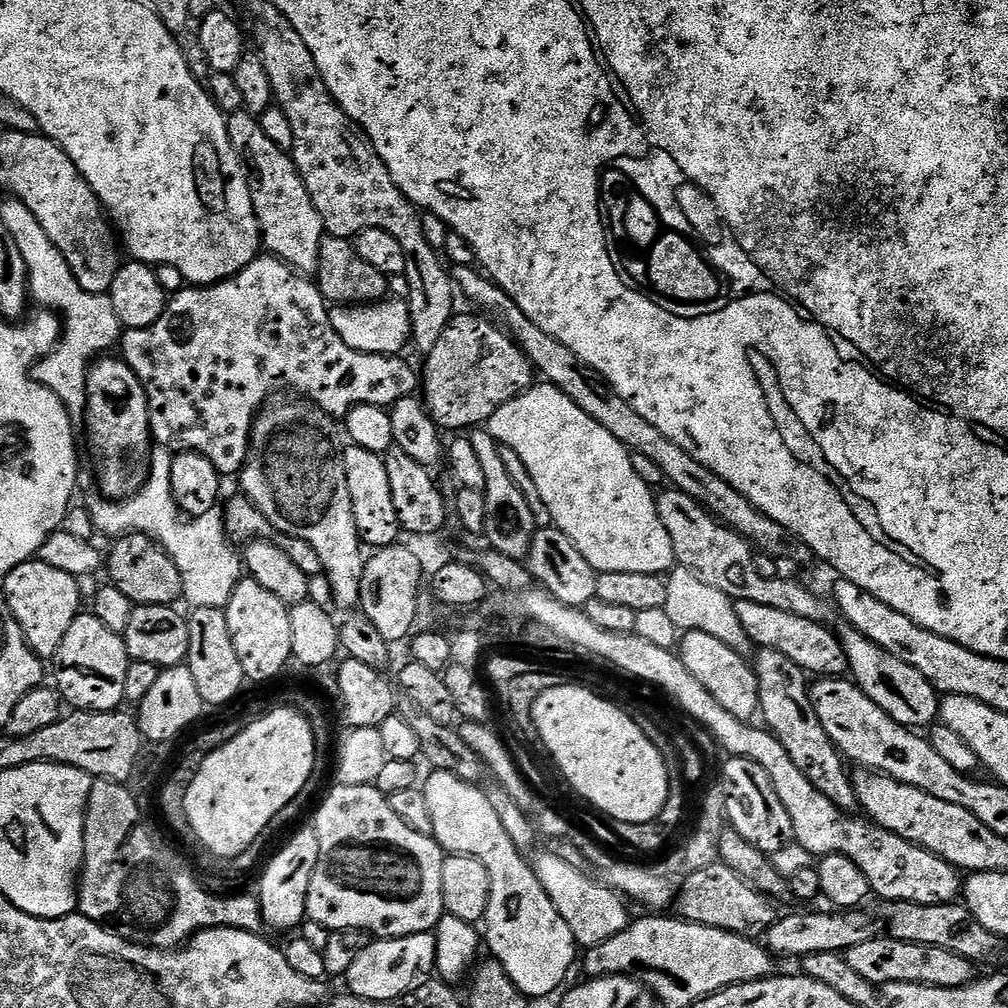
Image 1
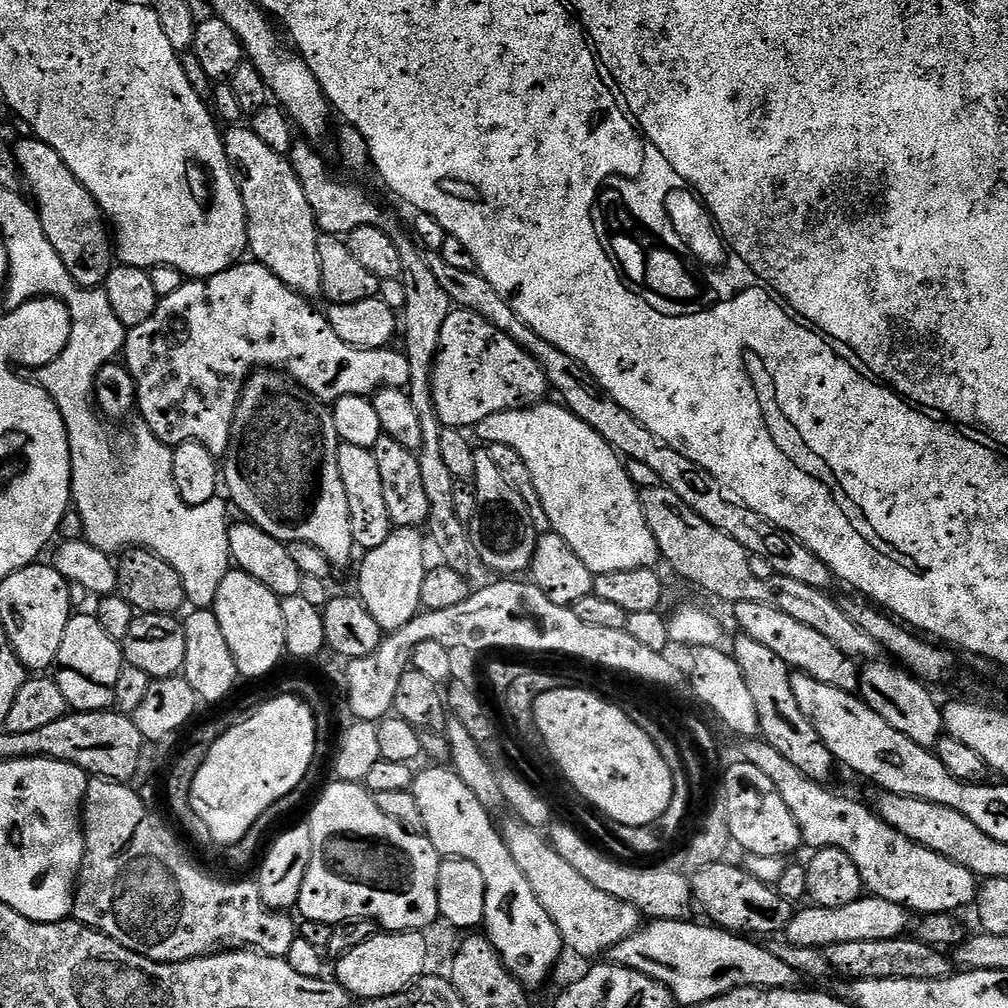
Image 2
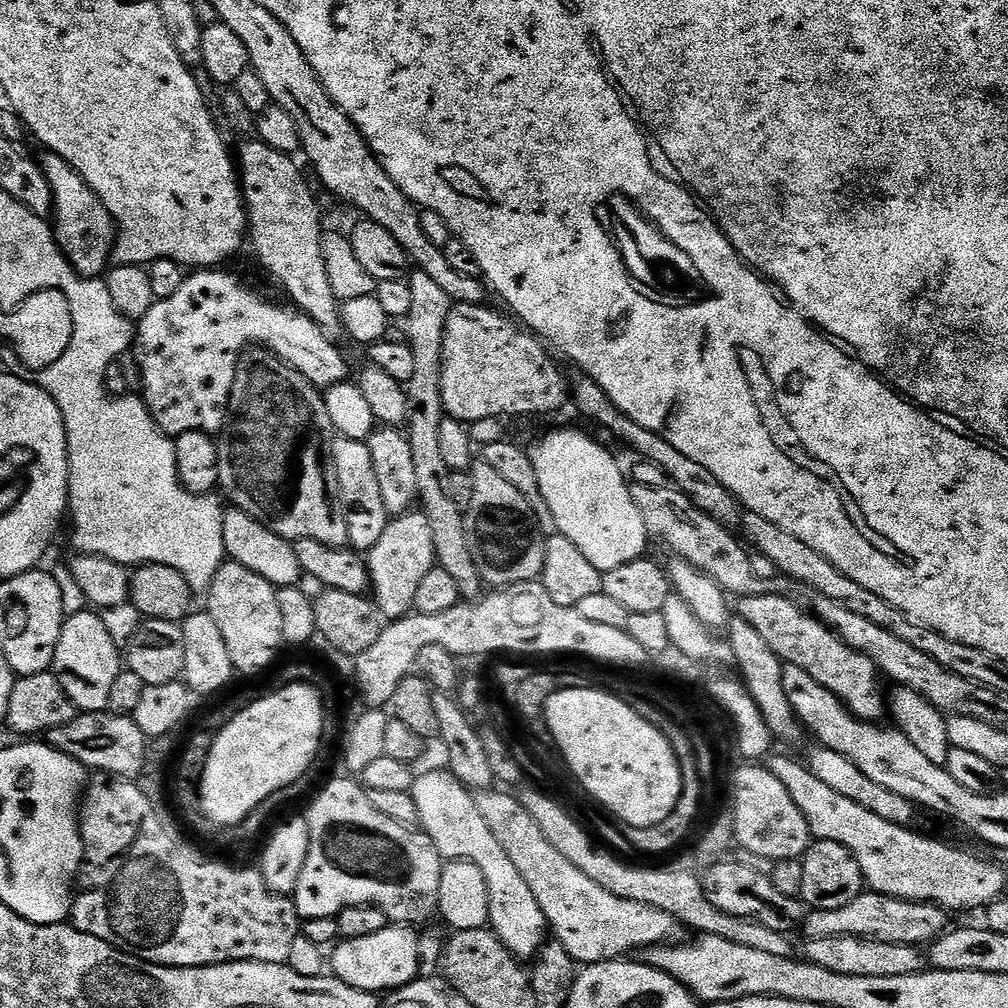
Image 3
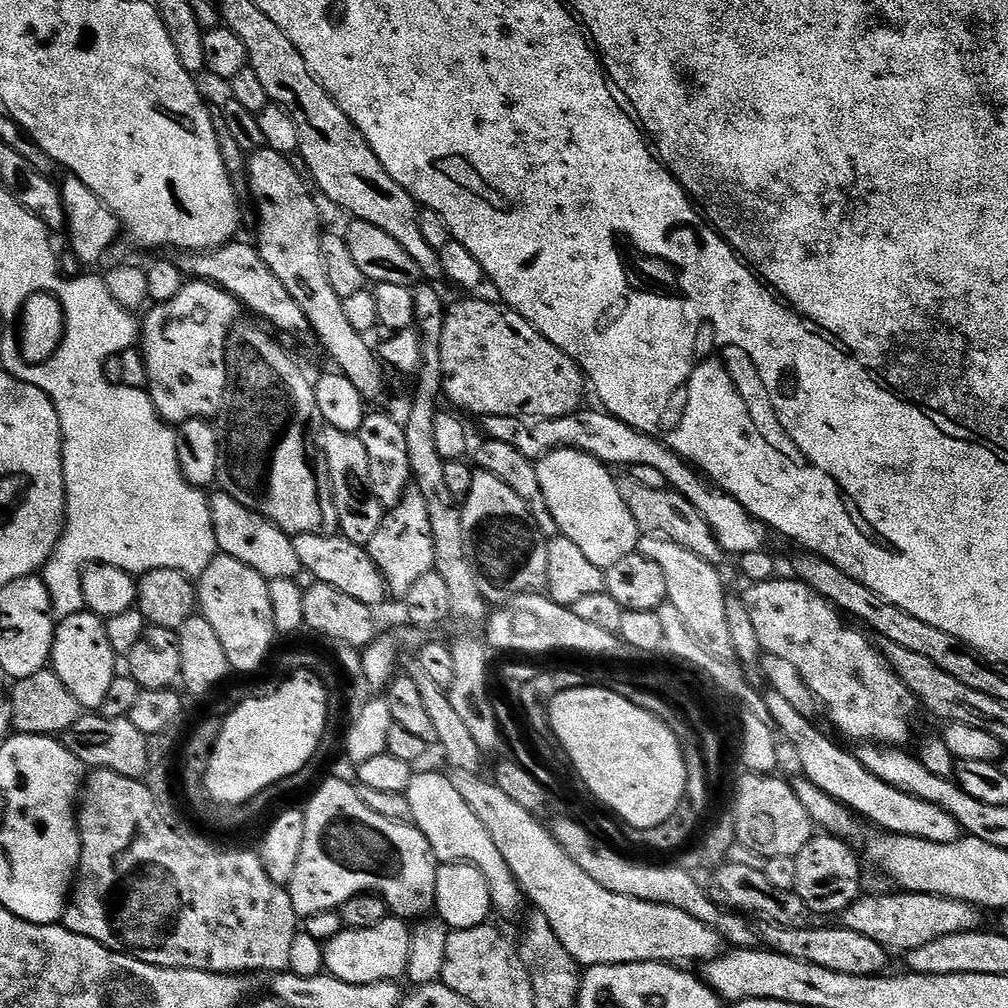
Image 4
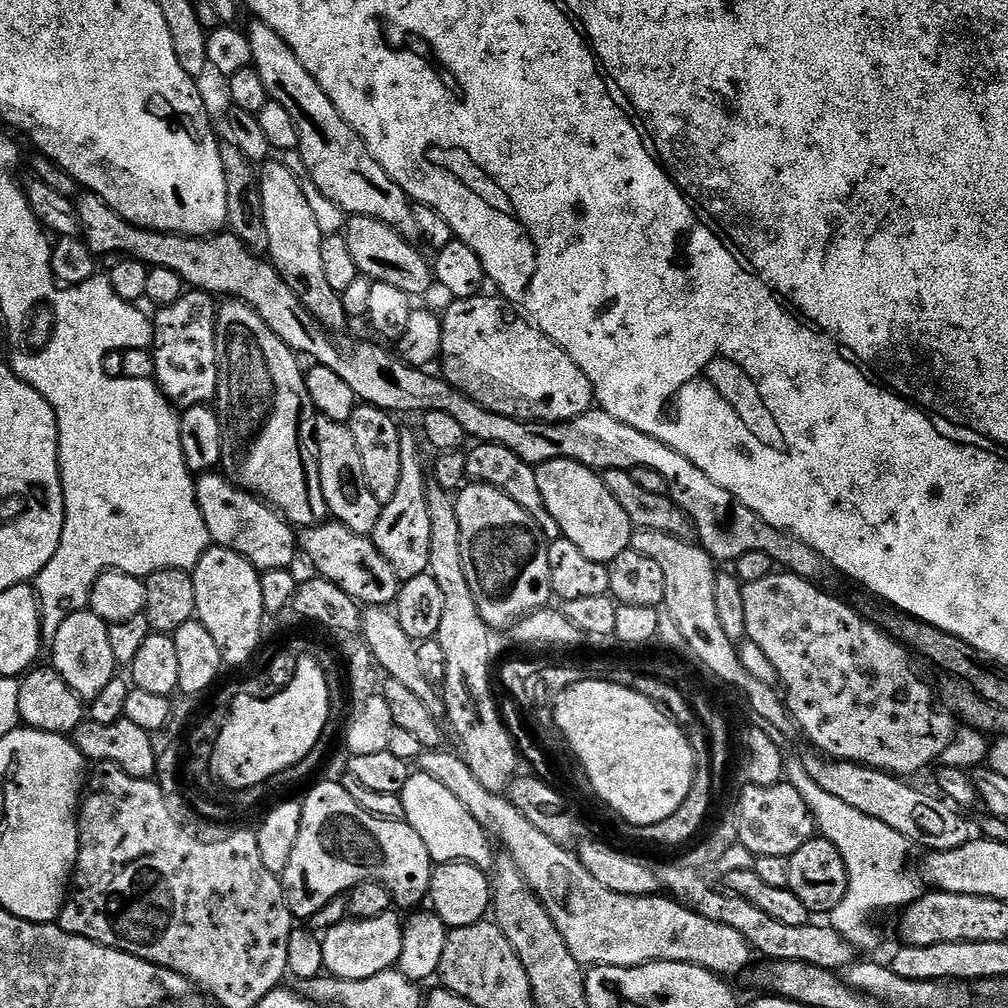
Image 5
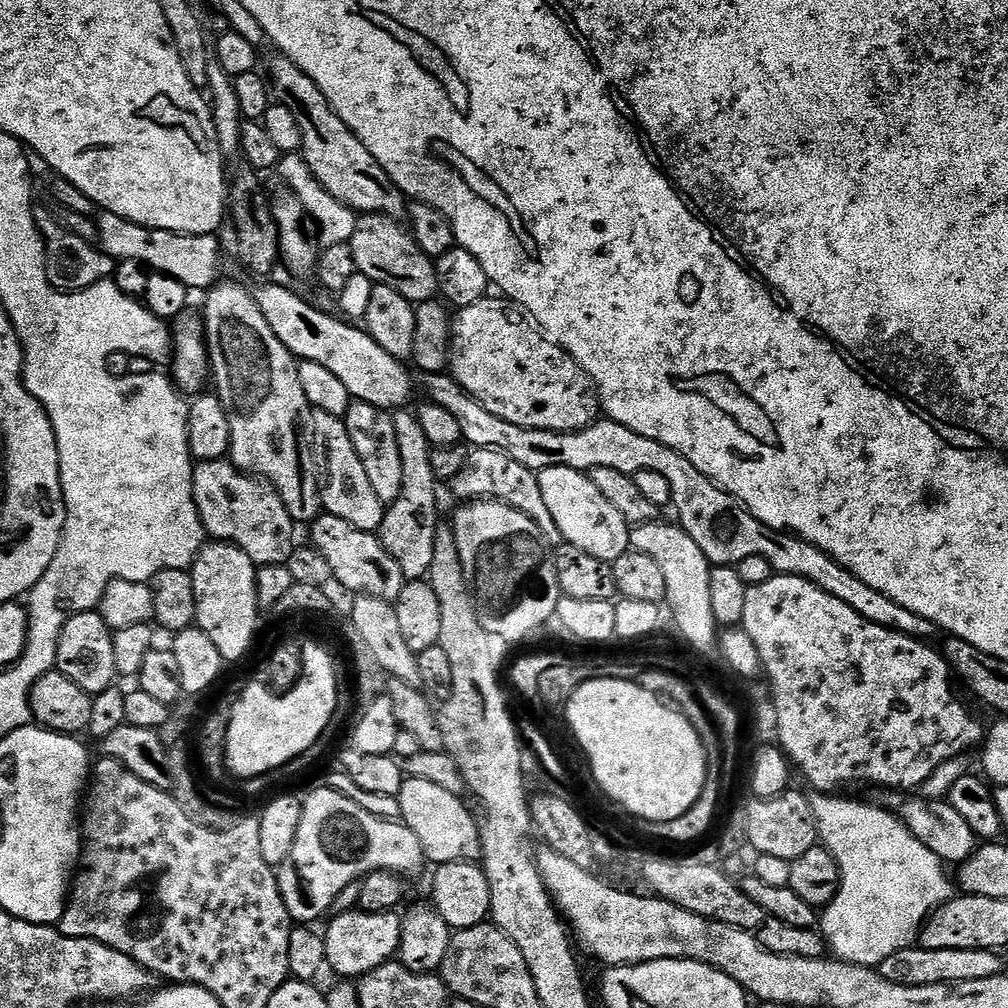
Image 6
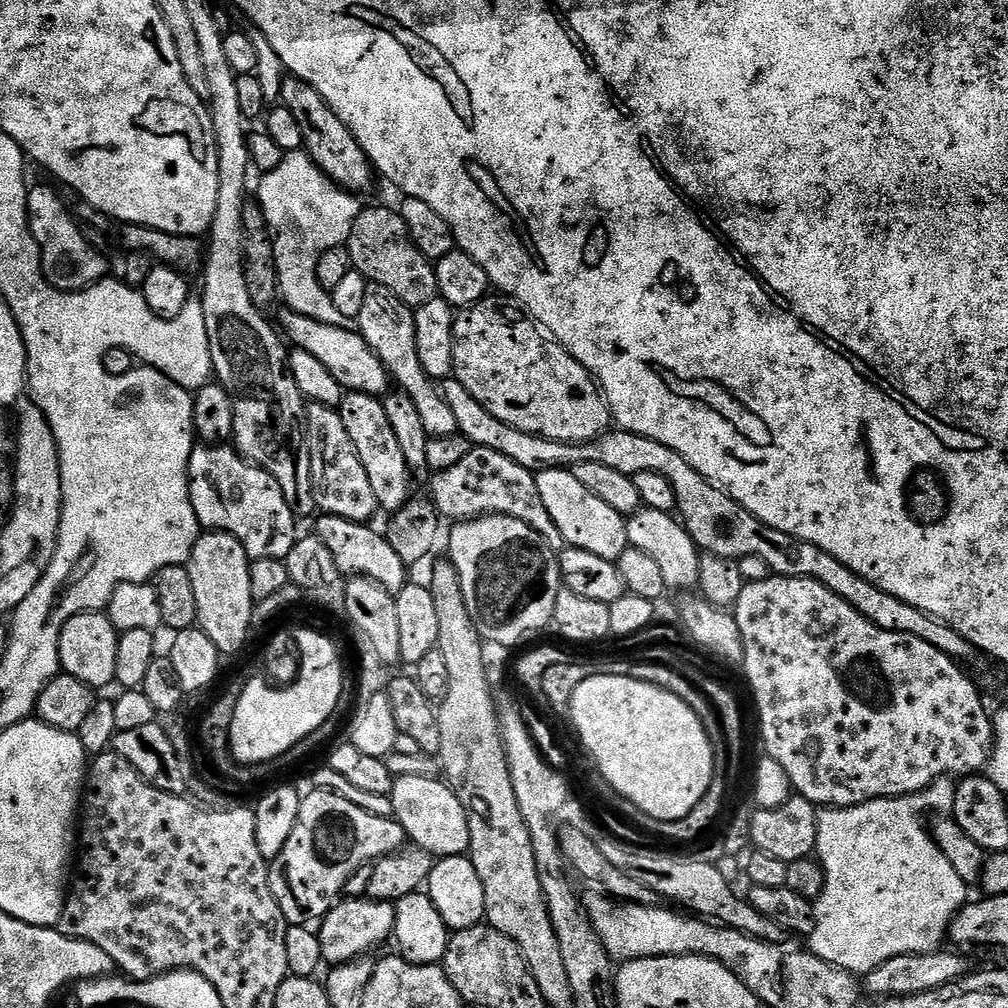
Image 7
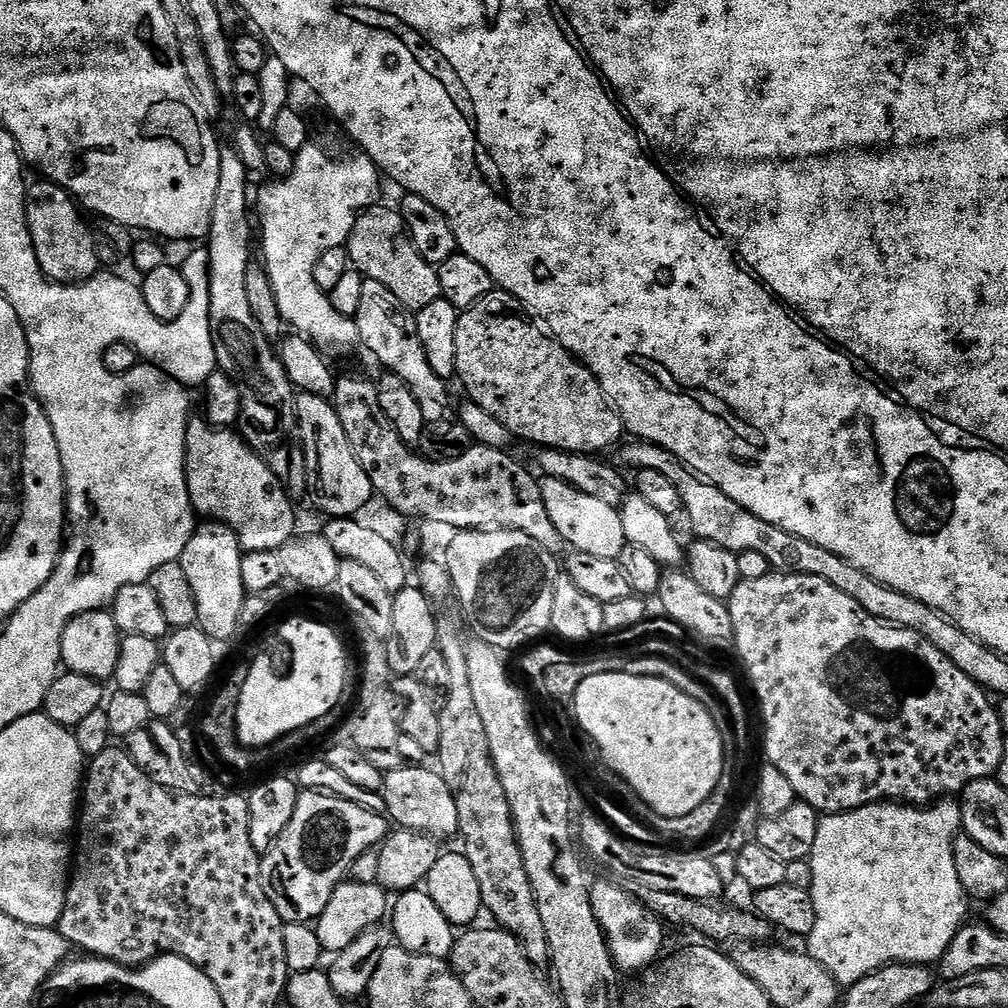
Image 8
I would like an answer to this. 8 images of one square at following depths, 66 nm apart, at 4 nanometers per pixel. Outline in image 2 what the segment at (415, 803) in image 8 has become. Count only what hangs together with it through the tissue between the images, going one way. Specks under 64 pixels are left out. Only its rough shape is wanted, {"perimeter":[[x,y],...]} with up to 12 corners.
{"perimeter":[[451,767],[415,773],[424,835],[486,882],[482,928],[521,984],[566,952],[493,813]]}

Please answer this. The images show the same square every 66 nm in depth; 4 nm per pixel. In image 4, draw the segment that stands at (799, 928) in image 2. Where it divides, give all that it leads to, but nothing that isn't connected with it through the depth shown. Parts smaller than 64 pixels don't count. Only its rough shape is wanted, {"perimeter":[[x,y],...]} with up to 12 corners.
{"perimeter":[[934,894],[861,895],[843,927],[907,954],[985,913]]}

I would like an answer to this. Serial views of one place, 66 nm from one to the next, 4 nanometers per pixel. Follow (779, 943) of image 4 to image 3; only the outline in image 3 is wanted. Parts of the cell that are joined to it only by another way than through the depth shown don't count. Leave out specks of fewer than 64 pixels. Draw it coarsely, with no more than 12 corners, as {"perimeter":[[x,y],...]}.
{"perimeter":[[805,939],[803,959],[834,974],[902,978],[926,968],[910,944]]}

